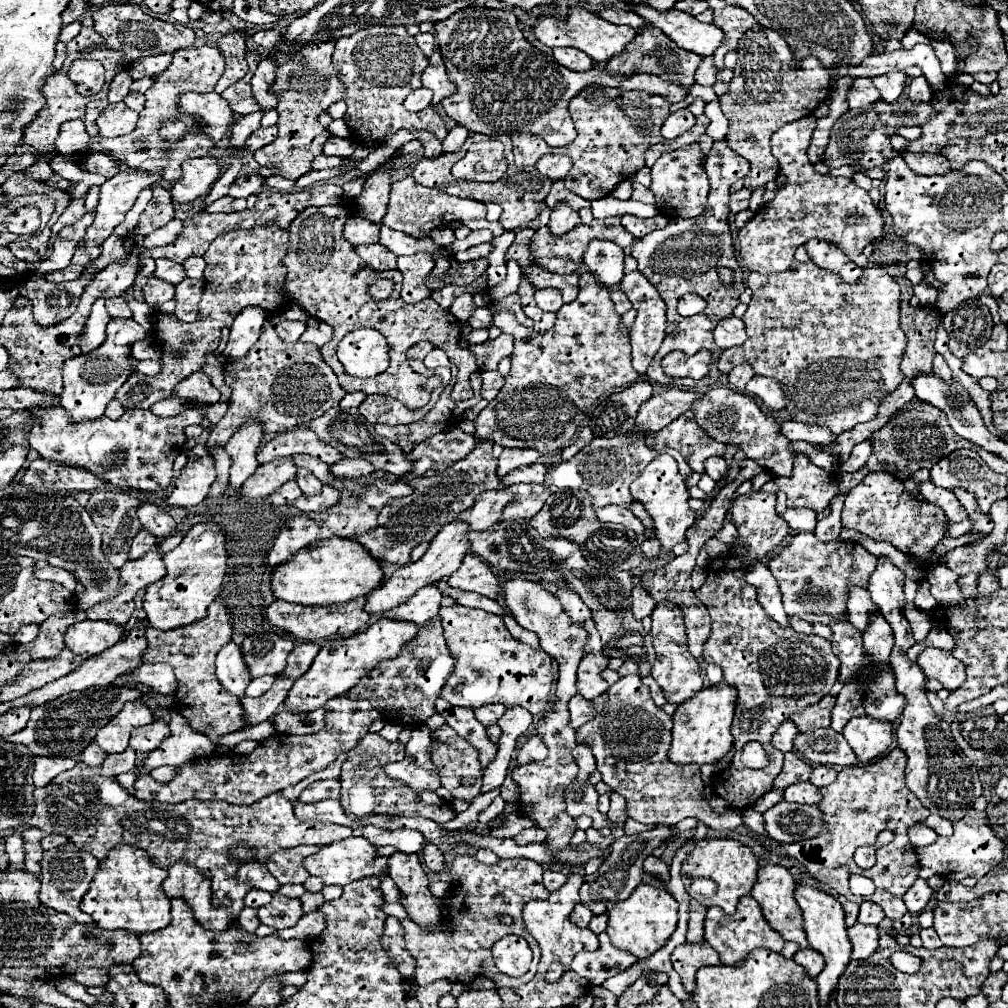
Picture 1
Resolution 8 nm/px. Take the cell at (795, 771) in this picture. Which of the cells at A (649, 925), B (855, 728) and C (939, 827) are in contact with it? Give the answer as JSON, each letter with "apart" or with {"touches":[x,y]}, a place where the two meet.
{"A":"apart","B":"apart","C":"apart"}

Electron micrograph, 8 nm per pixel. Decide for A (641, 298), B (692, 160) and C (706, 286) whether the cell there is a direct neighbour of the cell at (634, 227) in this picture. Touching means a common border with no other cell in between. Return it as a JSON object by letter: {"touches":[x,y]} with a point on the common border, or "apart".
{"A":"apart","B":{"touches":[664,215]},"C":{"touches":[653,230]}}

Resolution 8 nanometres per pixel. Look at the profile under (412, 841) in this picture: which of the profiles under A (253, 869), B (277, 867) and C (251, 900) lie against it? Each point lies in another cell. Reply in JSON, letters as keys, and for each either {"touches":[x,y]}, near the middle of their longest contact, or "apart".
{"A":{"touches":[242,881]},"B":{"touches":[291,847]},"C":{"touches":[245,896]}}

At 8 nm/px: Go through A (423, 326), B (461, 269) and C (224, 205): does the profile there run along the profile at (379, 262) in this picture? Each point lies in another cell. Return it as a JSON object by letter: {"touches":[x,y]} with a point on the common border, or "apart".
{"A":{"touches":[368,265]},"B":"apart","C":"apart"}

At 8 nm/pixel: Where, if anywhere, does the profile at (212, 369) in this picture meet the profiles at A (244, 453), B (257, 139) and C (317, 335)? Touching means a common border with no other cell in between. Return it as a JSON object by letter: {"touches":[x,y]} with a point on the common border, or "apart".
{"A":"apart","B":"apart","C":"apart"}

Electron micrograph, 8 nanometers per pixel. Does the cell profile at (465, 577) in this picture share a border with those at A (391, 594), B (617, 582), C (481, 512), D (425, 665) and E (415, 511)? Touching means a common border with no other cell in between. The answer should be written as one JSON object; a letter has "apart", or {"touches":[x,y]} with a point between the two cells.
{"A":{"touches":[458,567]},"B":{"touches":[480,558]},"C":"apart","D":"apart","E":"apart"}

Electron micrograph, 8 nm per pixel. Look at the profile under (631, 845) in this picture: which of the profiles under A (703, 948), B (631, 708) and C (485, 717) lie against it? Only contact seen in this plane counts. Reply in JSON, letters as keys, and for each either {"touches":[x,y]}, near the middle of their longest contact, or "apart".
{"A":"apart","B":{"touches":[664,824]},"C":"apart"}

